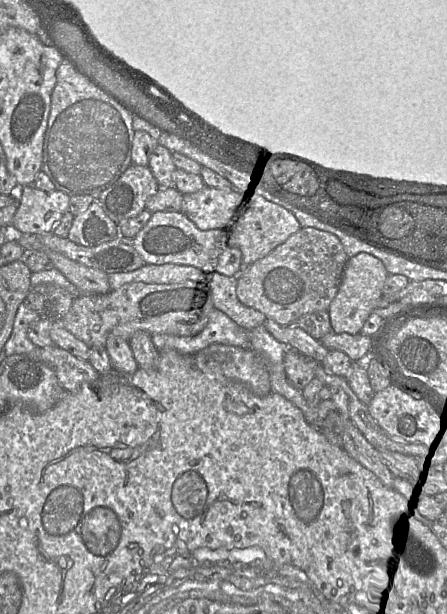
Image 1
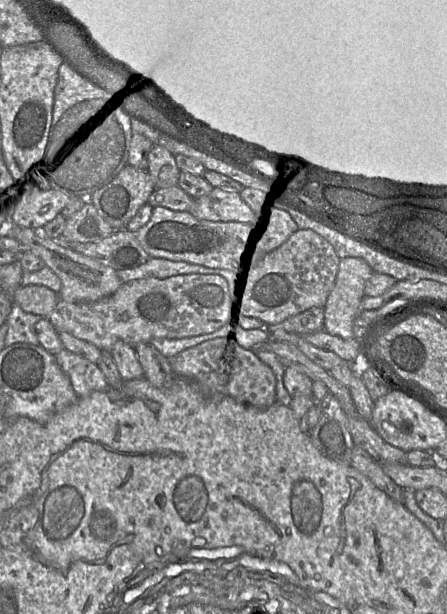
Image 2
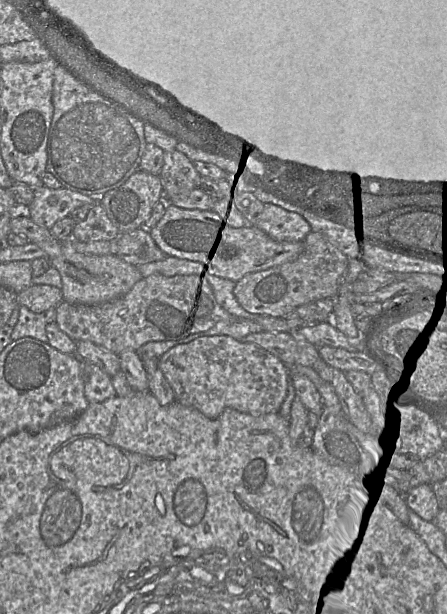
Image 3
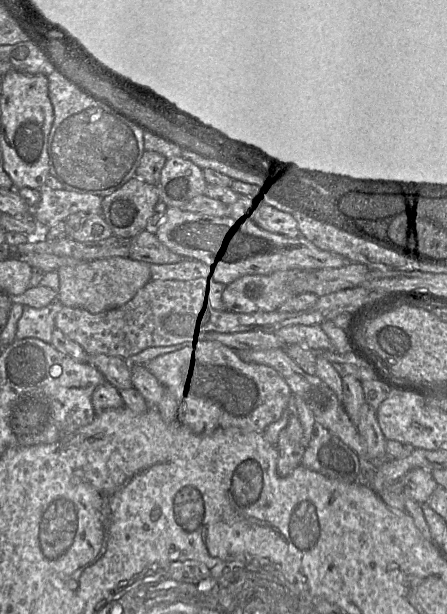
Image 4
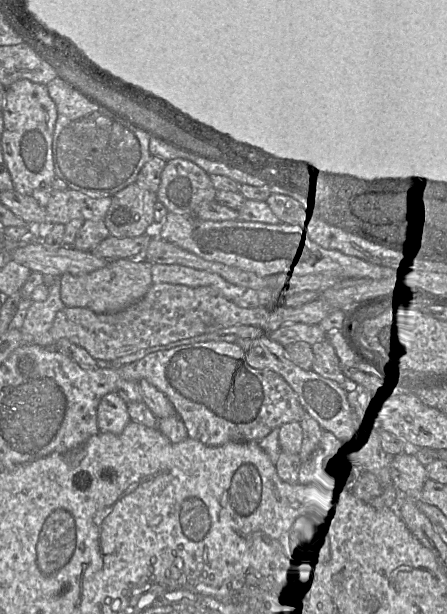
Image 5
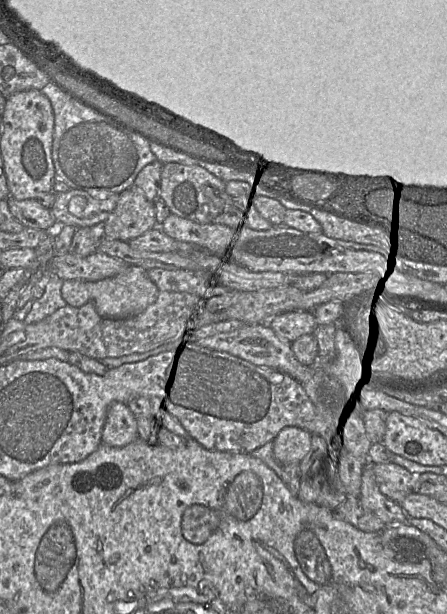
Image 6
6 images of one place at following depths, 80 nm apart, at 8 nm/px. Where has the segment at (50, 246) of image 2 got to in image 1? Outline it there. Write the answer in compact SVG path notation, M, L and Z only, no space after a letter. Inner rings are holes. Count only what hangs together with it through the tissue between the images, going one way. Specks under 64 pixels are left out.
M47 249L46 256L83 295L106 294L111 291L106 272L73 261L61 253Z

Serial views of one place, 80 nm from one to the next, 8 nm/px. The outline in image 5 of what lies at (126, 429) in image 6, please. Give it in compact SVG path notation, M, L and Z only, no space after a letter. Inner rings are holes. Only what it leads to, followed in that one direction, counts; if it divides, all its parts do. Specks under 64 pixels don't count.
M115 392L101 399L97 408L97 424L101 433L120 434L130 420L127 404Z

